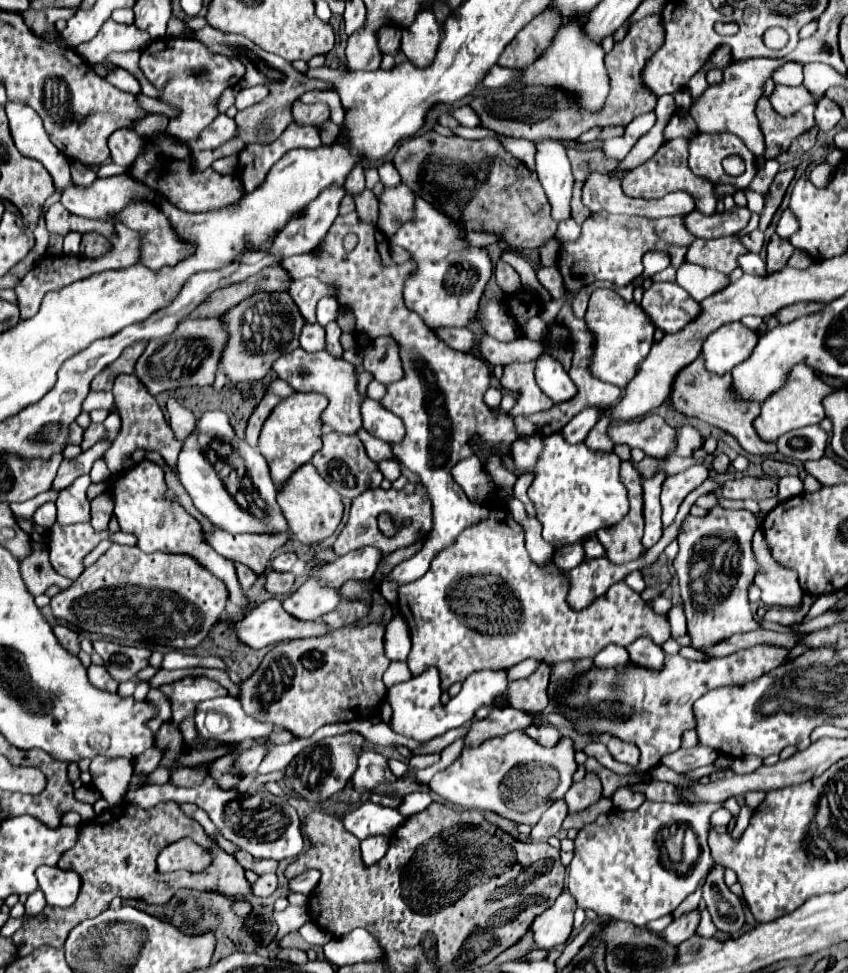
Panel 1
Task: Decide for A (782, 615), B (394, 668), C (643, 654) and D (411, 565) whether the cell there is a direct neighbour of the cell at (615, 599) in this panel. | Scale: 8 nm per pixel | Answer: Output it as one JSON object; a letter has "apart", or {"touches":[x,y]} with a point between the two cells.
{"A":"apart","B":{"touches":[408,668]},"C":{"touches":[641,637]},"D":{"touches":[434,556]}}

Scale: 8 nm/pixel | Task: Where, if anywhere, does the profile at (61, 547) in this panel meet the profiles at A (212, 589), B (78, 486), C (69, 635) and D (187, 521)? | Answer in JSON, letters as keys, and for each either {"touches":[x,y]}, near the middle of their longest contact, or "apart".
{"A":{"touches":[124,545]},"B":{"touches":[71,523]},"C":"apart","D":{"touches":[131,533]}}

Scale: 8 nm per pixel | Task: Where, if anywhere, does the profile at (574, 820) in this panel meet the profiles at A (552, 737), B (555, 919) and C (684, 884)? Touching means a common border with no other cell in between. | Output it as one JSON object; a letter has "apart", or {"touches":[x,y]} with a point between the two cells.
{"A":"apart","B":"apart","C":{"touches":[594,818]}}

